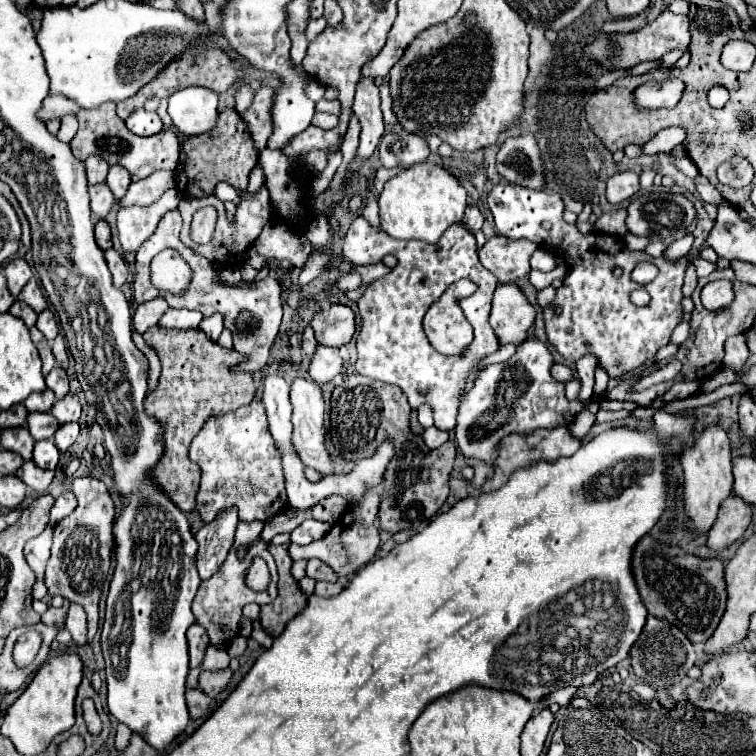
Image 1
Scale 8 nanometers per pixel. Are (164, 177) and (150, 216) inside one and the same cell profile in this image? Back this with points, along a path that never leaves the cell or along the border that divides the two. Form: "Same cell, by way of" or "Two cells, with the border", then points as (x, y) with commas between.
Two cells, with the border (119, 209), (127, 208), (130, 206), (151, 206), (162, 197), (162, 194), (164, 194), (166, 190), (175, 189)

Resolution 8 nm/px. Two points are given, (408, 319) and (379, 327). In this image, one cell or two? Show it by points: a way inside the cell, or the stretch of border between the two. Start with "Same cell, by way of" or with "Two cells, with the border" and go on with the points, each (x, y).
Same cell, by way of (390, 329)

